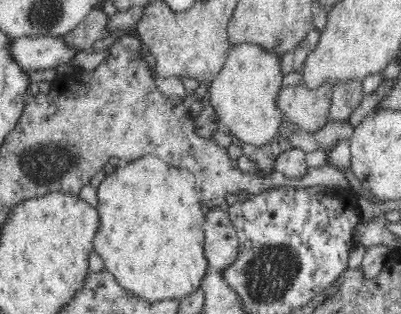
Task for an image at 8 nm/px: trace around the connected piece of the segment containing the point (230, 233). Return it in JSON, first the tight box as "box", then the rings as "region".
{"box":[204,206,238,271],"region":[[[215,206],[209,208],[204,217],[204,253],[210,271],[229,268],[238,258],[237,228],[232,224],[227,211]]]}

